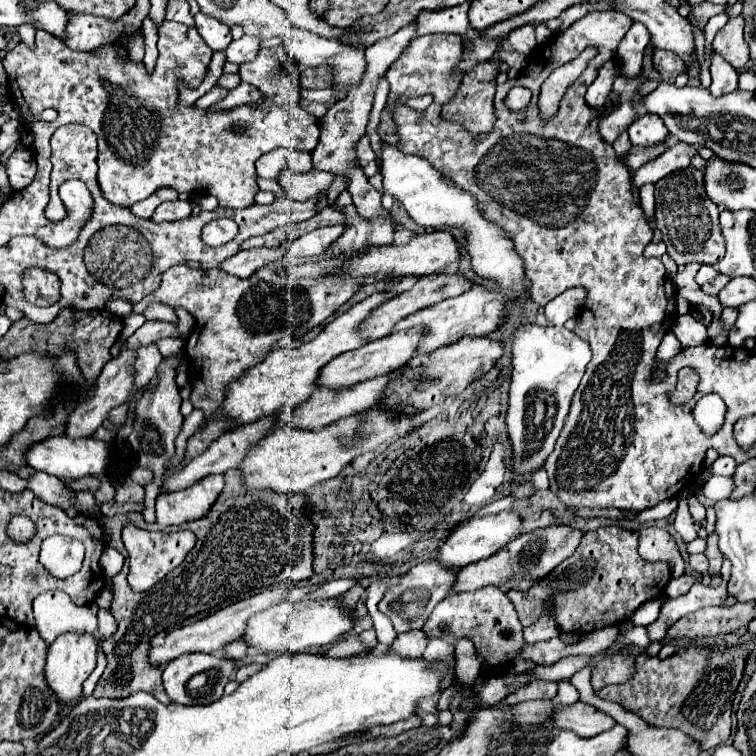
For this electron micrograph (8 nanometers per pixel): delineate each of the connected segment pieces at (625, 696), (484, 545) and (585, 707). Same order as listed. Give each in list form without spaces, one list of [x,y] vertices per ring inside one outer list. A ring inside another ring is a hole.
[[[690,644],[666,660],[660,660],[658,656],[650,656],[650,654],[642,652],[636,658],[636,674],[626,684],[606,686],[606,688],[598,690],[596,696],[618,702],[628,712],[638,714],[646,724],[682,730],[700,744],[700,750],[710,750],[722,742],[726,742],[732,734],[732,700],[734,700],[736,688],[742,680],[744,666],[746,666],[746,660],[750,654],[752,654],[752,650],[744,650],[744,648],[716,650],[716,648],[710,648],[708,644]]]
[[[500,512],[500,514],[494,514],[494,516],[484,516],[484,518],[470,518],[462,524],[458,524],[450,536],[446,538],[446,542],[438,548],[438,554],[436,554],[436,560],[444,566],[444,568],[452,568],[452,570],[460,570],[464,568],[466,564],[472,564],[472,562],[478,562],[478,560],[484,560],[492,554],[496,554],[500,548],[504,548],[504,544],[508,544],[510,540],[516,538],[518,534],[518,526],[520,526],[520,520],[516,514],[512,512]]]
[[[574,702],[574,704],[554,704],[554,710],[552,710],[552,722],[556,724],[556,728],[560,730],[572,730],[574,734],[578,736],[584,736],[584,738],[590,738],[590,736],[596,736],[604,730],[610,730],[614,726],[614,720],[596,710],[594,706],[590,704],[584,704],[584,702]]]

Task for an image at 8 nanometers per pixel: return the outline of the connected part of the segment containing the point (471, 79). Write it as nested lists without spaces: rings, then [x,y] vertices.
[[[486,62],[464,76],[460,88],[448,104],[442,106],[442,118],[462,124],[472,134],[486,134],[494,124],[494,92],[498,62]]]

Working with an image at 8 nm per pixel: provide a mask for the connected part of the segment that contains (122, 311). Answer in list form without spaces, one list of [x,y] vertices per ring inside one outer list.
[[[122,299],[109,300],[106,309],[113,315],[125,318],[132,313],[132,305]]]

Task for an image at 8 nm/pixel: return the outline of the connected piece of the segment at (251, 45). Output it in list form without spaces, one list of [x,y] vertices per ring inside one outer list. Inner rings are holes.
[[[242,36],[238,40],[232,40],[230,46],[224,50],[224,54],[226,54],[226,62],[242,64],[242,62],[254,60],[258,50],[260,50],[260,38],[258,36]]]

